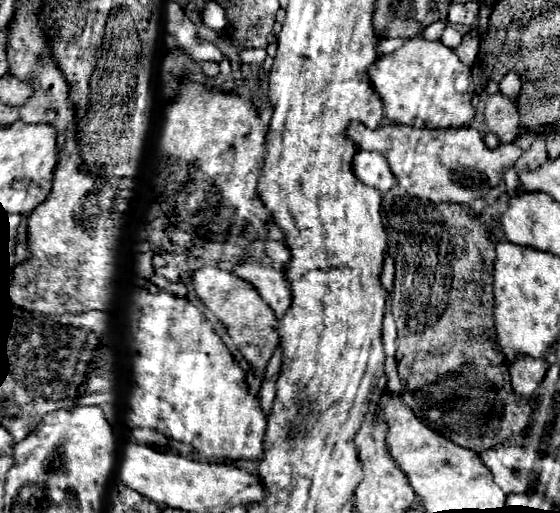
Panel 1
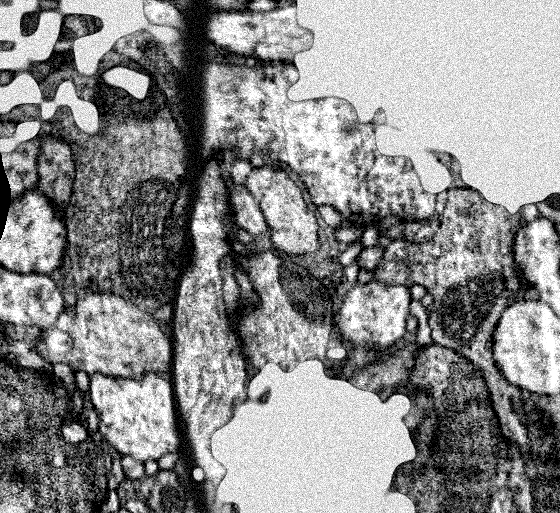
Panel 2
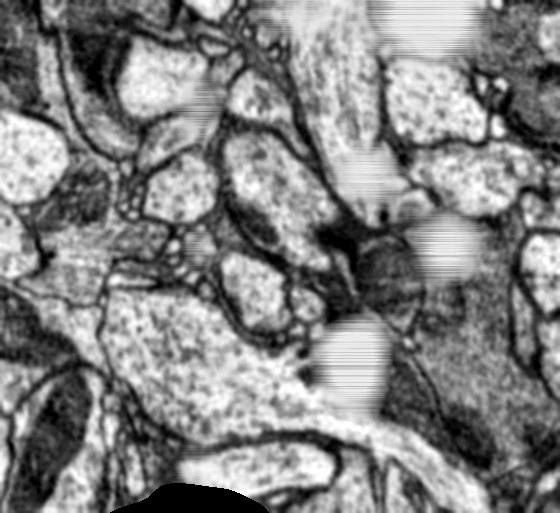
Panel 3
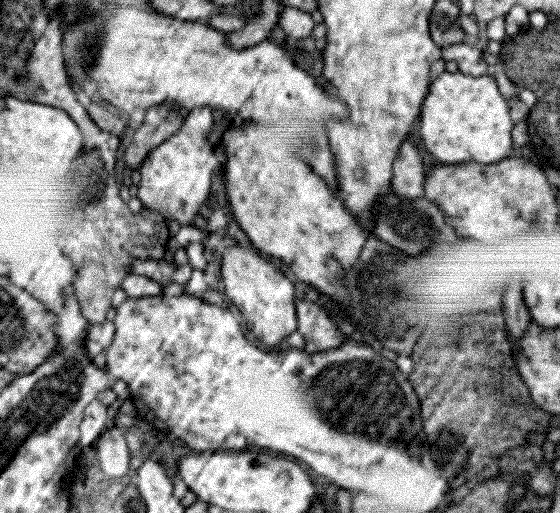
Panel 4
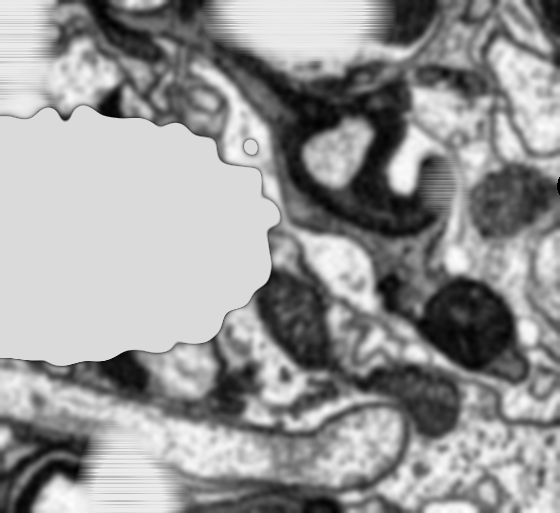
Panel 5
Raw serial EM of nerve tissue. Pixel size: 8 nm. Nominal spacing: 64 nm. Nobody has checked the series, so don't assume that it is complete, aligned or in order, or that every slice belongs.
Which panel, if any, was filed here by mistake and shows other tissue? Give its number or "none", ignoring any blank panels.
5

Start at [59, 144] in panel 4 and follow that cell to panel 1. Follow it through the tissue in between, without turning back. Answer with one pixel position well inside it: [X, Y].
[11, 172]

